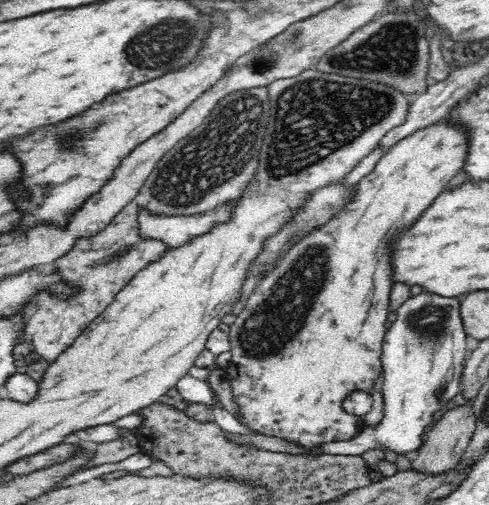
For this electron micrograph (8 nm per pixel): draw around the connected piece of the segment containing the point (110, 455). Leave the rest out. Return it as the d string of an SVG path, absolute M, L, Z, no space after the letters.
M120 428L120 436L117 439L98 443L95 457L91 457L89 459L91 463L85 465L83 469L103 465L103 463L117 463L140 451L140 443L134 432L130 429Z

